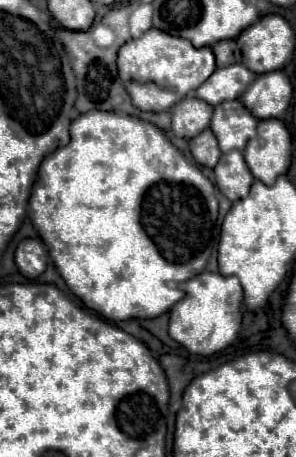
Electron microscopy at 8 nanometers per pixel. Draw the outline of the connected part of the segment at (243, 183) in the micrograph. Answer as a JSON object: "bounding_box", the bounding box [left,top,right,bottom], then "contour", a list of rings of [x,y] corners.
{"bounding_box":[214,150,254,202],"contour":[[[232,150],[232,152],[222,154],[220,162],[214,168],[214,174],[216,174],[216,186],[232,202],[246,198],[248,190],[254,182],[240,150]]]}

